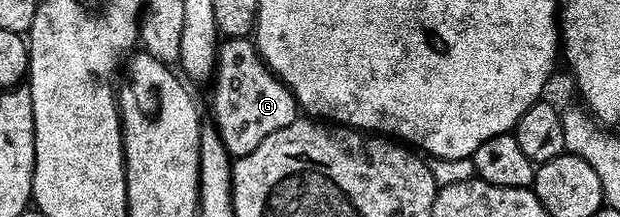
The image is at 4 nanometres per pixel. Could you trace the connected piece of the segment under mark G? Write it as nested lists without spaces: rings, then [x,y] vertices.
[[[250,37],[228,38],[220,45],[214,82],[215,87],[211,90],[213,125],[232,159],[249,156],[265,136],[289,128],[289,124],[300,117],[301,107],[293,92],[267,67]]]

